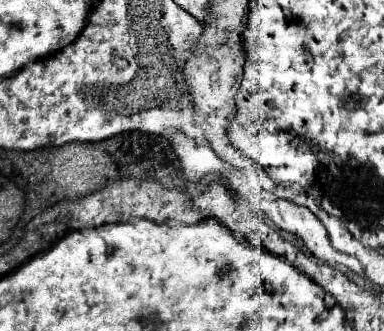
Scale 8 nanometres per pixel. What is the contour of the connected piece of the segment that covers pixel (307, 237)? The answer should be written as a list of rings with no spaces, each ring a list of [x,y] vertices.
[[[265,193],[263,199],[261,199],[261,207],[259,207],[259,209],[261,209],[279,229],[289,231],[289,233],[293,233],[297,239],[301,239],[303,245],[313,253],[313,257],[317,257],[317,259],[321,259],[321,261],[335,261],[335,263],[339,263],[339,265],[345,265],[347,269],[351,269],[351,271],[357,273],[357,275],[363,275],[363,273],[365,273],[365,271],[363,271],[363,265],[361,265],[355,257],[345,255],[345,253],[339,253],[339,251],[335,251],[335,249],[331,247],[327,229],[323,227],[323,223],[321,223],[307,207],[293,205],[293,203],[289,203],[287,199],[279,199],[279,197],[273,195],[273,193]]]

